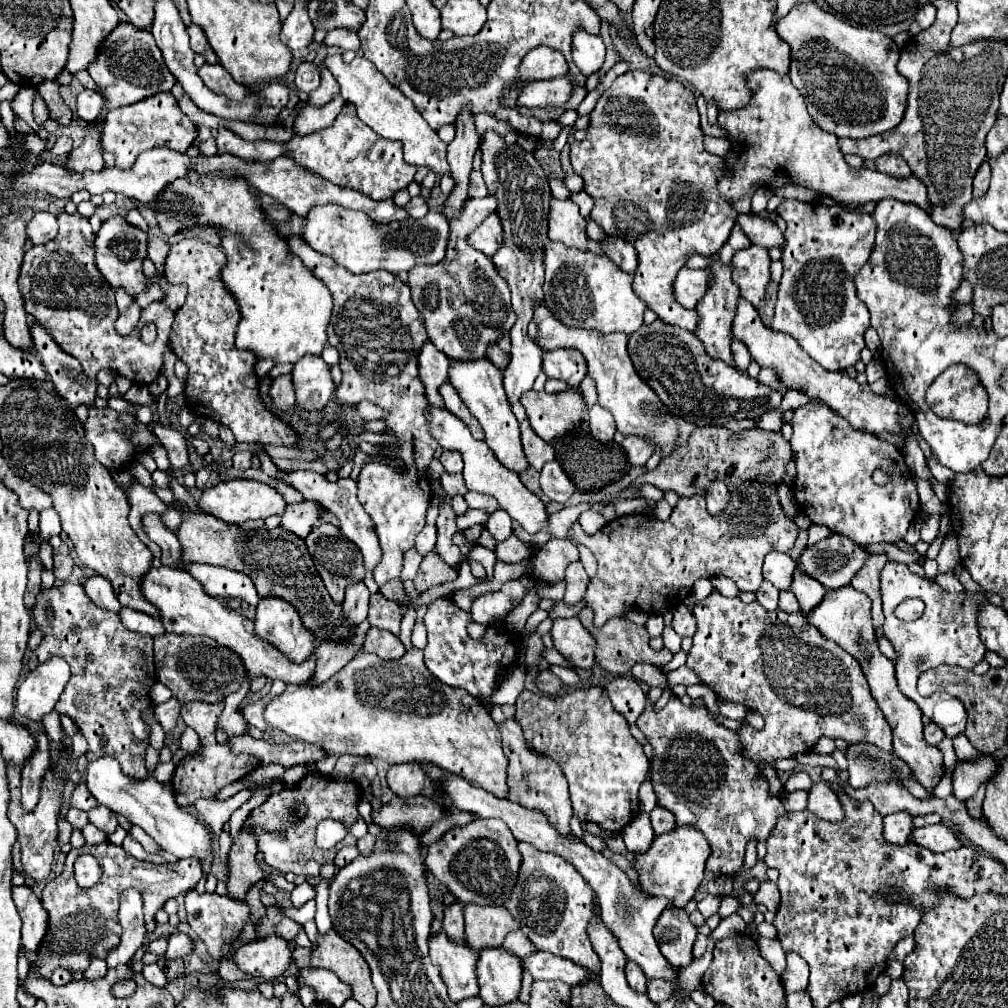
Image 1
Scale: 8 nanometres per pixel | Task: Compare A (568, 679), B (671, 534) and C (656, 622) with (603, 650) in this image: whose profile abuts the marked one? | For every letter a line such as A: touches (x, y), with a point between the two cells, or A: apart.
A: apart
B: touches (604, 622)
C: touches (647, 632)

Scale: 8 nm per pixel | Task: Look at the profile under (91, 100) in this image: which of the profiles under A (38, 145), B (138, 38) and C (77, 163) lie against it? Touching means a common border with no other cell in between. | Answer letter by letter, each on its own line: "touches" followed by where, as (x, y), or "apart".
A: apart
B: touches (102, 97)
C: touches (97, 117)

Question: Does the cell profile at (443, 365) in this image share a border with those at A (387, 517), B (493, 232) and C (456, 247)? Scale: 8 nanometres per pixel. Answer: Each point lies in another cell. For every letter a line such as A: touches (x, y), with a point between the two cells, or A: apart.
A: touches (418, 373)
B: apart
C: touches (439, 350)

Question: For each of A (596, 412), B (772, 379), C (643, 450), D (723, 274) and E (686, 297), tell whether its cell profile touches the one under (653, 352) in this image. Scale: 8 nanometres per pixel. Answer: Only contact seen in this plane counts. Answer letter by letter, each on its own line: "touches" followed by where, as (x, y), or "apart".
A: apart
B: touches (769, 386)
C: apart
D: touches (709, 355)
E: apart

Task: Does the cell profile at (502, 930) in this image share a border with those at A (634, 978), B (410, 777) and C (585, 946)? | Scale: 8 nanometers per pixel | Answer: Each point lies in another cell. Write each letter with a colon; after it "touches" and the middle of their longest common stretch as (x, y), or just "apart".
A: apart
B: apart
C: touches (512, 915)

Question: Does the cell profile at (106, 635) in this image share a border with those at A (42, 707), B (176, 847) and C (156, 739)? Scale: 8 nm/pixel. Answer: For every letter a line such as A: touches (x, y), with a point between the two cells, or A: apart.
A: touches (69, 672)
B: touches (120, 768)
C: touches (146, 722)

